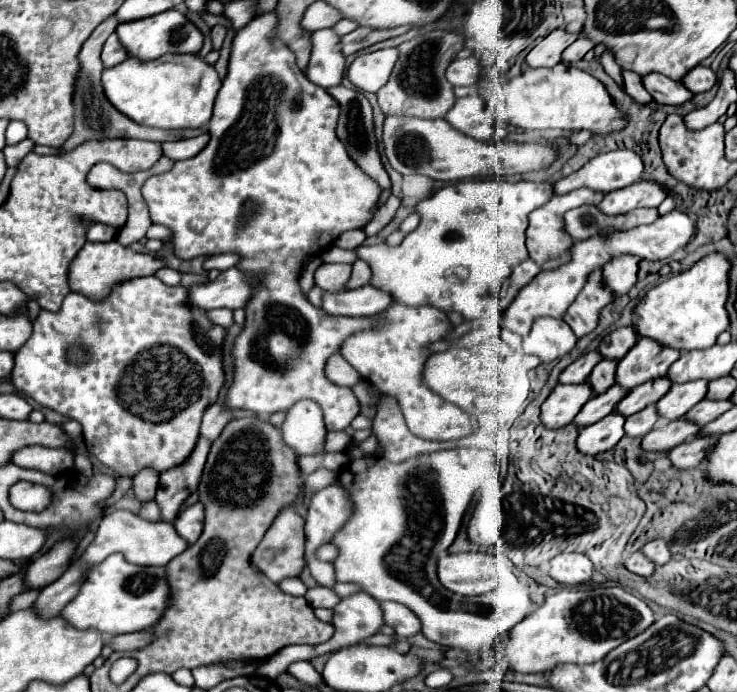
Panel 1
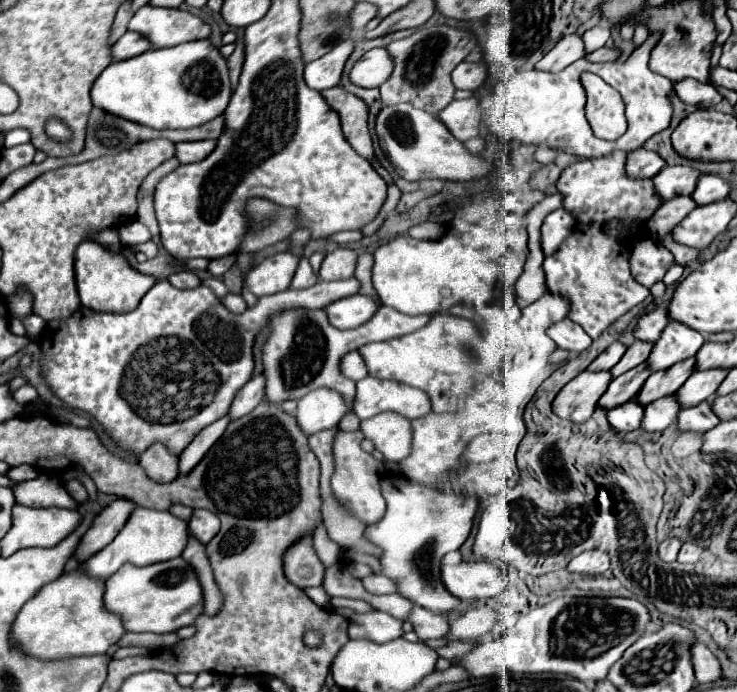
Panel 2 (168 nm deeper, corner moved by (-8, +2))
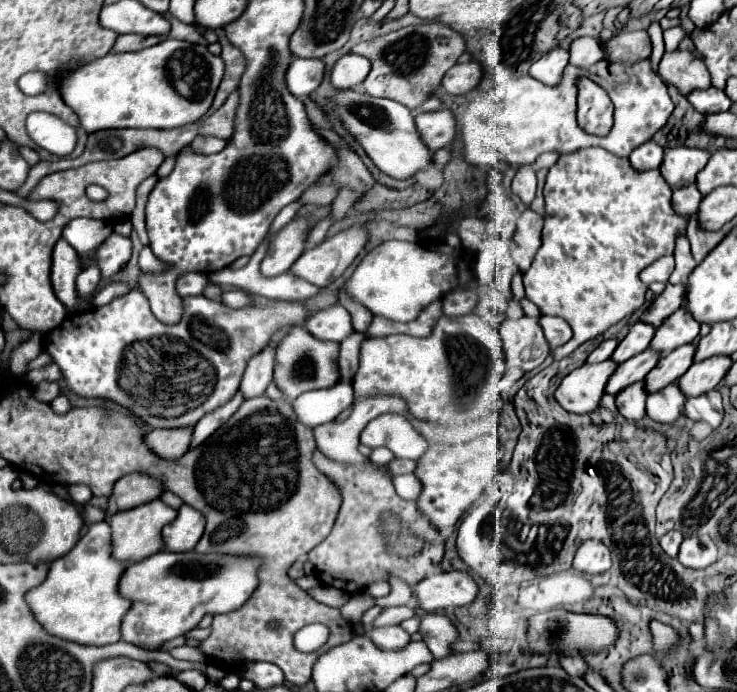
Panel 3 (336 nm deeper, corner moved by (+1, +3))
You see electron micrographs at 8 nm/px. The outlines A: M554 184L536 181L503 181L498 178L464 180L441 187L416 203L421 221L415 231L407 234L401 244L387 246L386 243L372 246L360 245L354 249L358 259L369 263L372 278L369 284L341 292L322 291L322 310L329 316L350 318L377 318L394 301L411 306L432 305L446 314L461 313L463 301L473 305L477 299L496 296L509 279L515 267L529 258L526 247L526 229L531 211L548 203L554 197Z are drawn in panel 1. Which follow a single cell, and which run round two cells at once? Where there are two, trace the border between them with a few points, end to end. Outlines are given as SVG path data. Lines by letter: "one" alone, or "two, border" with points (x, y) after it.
A: two, border (370, 281), (374, 286), (385, 290), (394, 300)

